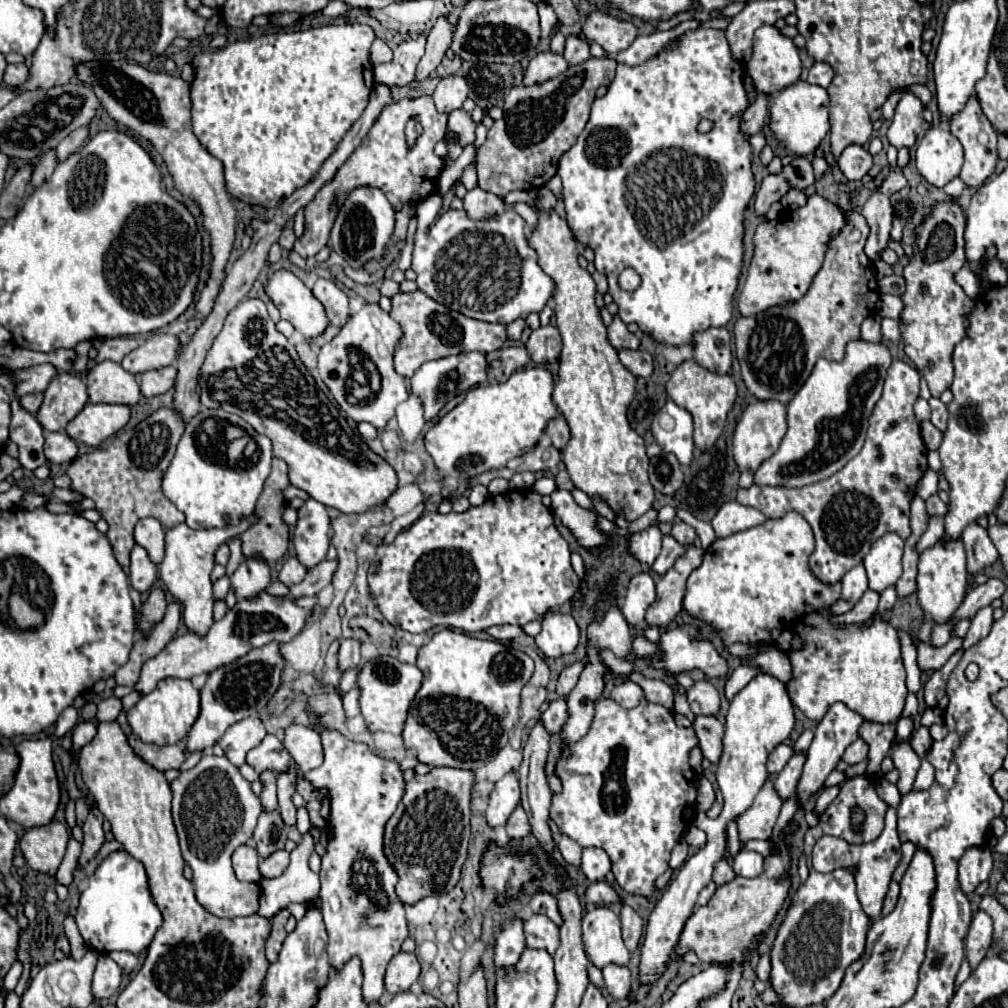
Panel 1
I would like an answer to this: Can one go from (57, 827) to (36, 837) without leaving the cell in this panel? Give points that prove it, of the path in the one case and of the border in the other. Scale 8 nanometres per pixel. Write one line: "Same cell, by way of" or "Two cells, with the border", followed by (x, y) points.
Same cell, by way of (49, 841)

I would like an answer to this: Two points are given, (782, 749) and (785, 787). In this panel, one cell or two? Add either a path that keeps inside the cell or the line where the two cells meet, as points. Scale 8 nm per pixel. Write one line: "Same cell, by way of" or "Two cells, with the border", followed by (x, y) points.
Two cells, with the border (773, 778), (777, 777), (777, 774), (783, 770), (794, 753)

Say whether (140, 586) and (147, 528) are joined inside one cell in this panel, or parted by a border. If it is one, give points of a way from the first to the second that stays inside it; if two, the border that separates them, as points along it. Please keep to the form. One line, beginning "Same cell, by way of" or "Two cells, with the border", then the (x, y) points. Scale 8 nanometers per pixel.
Two cells, with the border (136, 543), (139, 544), (139, 546), (142, 546), (147, 551), (147, 554), (149, 555), (149, 560), (151, 560), (153, 564), (158, 565)

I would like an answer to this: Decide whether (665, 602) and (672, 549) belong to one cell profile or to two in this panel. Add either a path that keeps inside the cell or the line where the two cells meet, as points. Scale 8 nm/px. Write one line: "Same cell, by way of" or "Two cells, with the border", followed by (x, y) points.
Two cells, with the border (661, 575), (666, 574), (673, 567), (673, 564), (675, 564), (675, 562), (685, 553), (685, 550), (687, 550), (688, 547)

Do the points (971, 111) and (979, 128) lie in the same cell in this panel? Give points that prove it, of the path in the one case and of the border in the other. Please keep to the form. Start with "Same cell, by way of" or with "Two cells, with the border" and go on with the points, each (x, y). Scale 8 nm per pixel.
Same cell, by way of (971, 121)

